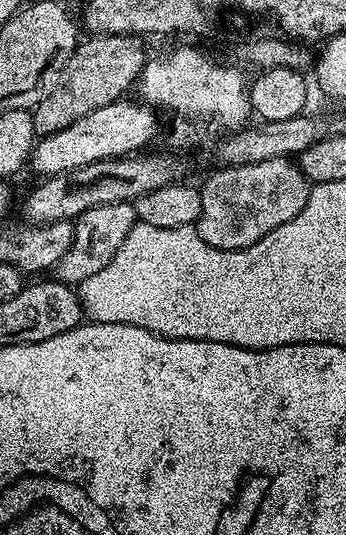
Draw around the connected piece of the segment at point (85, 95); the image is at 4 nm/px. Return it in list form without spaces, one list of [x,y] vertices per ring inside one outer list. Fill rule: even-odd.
[[[100,33],[87,36],[70,56],[65,67],[62,68],[62,74],[56,83],[56,87],[52,87],[52,91],[48,91],[46,98],[40,104],[34,106],[32,112],[35,134],[39,138],[47,137],[72,123],[76,123],[76,119],[88,115],[88,111],[96,111],[99,107],[108,107],[108,103],[123,100],[129,94],[126,93],[129,89],[131,92],[132,86],[137,82],[139,75],[142,74],[142,68],[148,60],[148,52],[146,53],[145,47],[142,46],[142,41],[141,36],[128,33],[121,33],[120,35]]]

